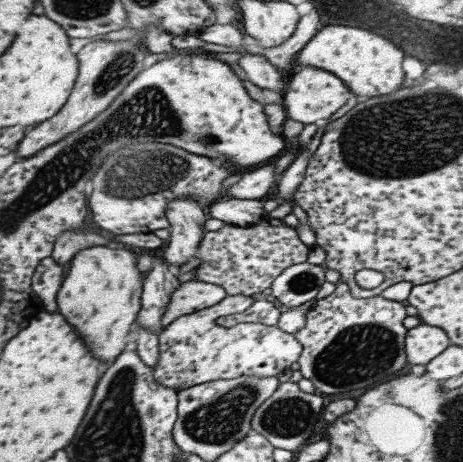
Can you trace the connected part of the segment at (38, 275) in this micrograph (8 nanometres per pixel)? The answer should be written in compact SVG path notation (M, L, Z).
M52 257L43 258L35 268L30 282L34 294L40 297L46 312L56 312L55 298L64 278L62 267Z

